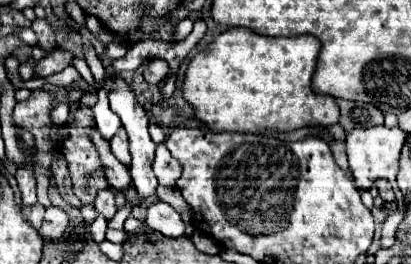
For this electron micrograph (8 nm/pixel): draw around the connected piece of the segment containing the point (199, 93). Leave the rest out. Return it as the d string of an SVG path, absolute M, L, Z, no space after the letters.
M230 27L190 61L184 77L184 99L194 105L196 119L204 121L212 131L256 133L262 129L292 131L308 125L330 127L338 123L336 99L312 91L312 75L316 71L320 45L322 43L312 35L268 37L246 27Z

